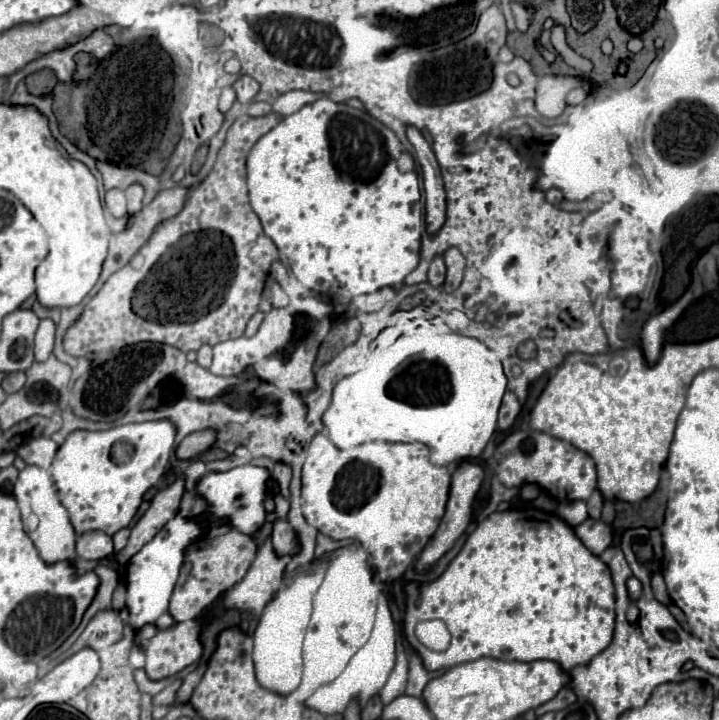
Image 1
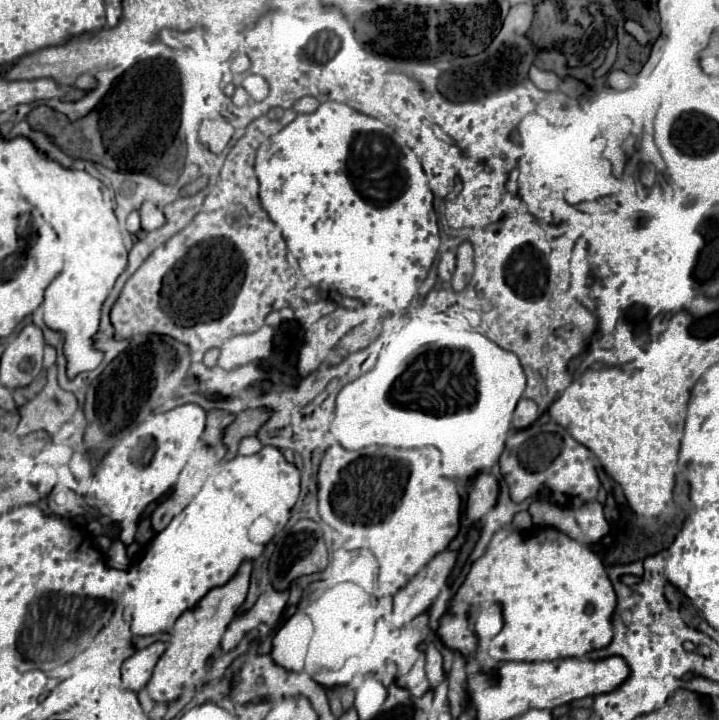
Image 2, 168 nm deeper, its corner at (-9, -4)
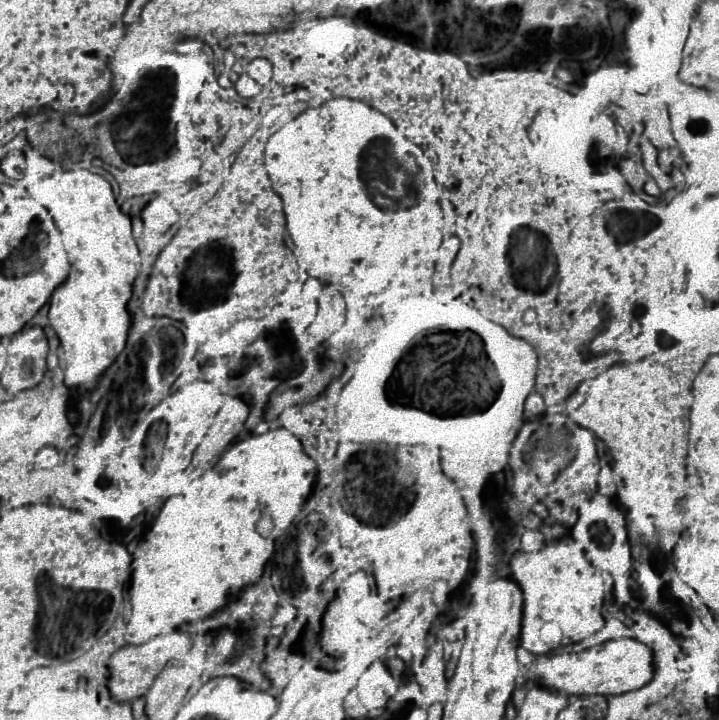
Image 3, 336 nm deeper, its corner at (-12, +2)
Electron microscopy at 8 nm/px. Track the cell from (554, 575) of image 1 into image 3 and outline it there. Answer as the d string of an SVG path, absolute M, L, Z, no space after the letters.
M568 537L546 543L538 553L516 553L510 559L510 575L524 593L522 647L530 653L544 655L554 651L554 647L546 643L546 636L553 636L554 628L562 629L560 645L578 643L602 629L602 577L588 565L584 553L580 553Z

